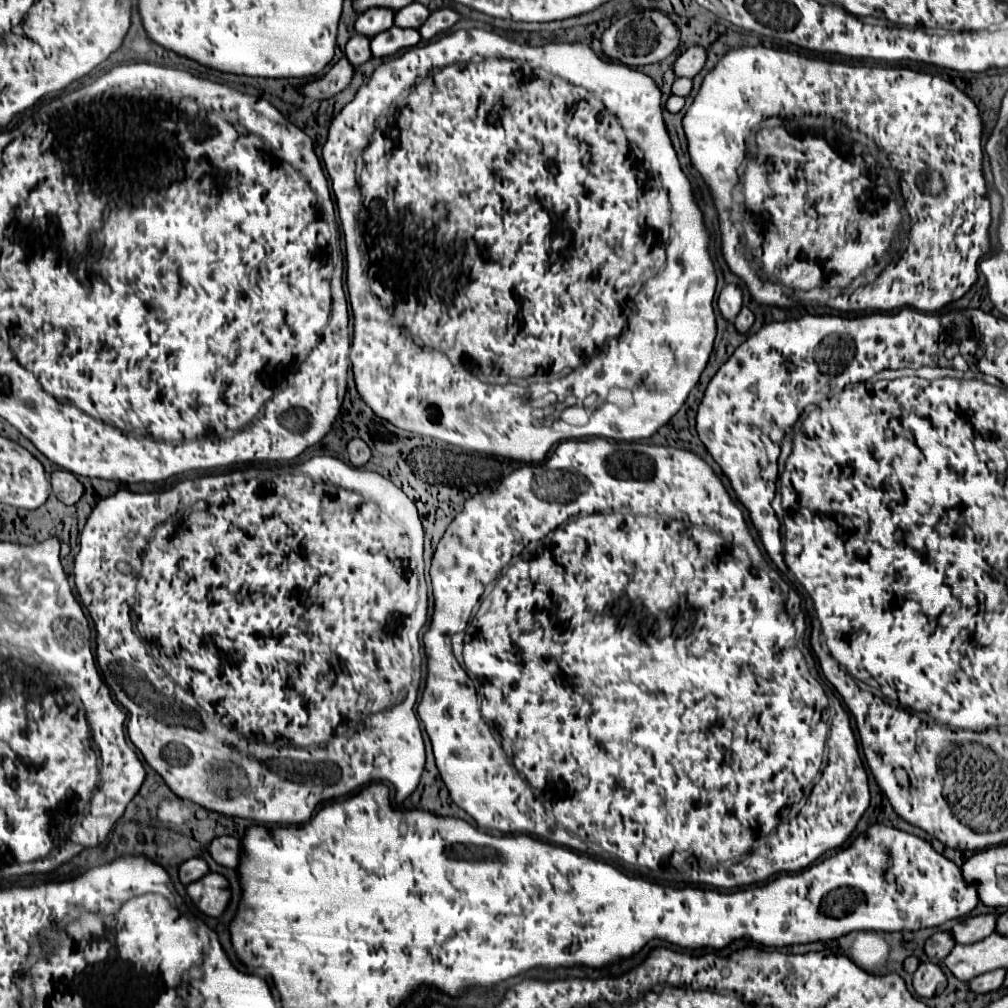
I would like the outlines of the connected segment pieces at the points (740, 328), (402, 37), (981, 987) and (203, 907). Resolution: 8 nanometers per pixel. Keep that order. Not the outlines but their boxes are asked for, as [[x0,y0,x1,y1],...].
[[735,308,753,334],[371,28,421,58],[967,970,1007,994],[187,874,229,916]]

